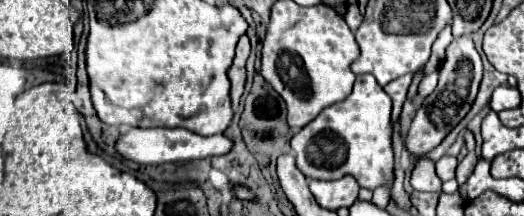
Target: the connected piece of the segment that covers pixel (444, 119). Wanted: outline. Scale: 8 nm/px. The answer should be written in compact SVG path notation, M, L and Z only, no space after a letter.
M450 43L446 47L446 59L440 67L440 81L438 87L424 99L422 107L416 111L416 117L410 123L404 147L406 151L416 157L414 169L412 169L412 187L414 191L440 191L442 181L436 177L434 171L434 161L426 157L426 153L430 153L434 147L438 147L442 143L442 139L466 117L466 113L470 111L476 93L478 93L478 85L482 81L482 59L478 55L478 51L474 51L474 47L470 45L470 53L468 47L464 43Z

